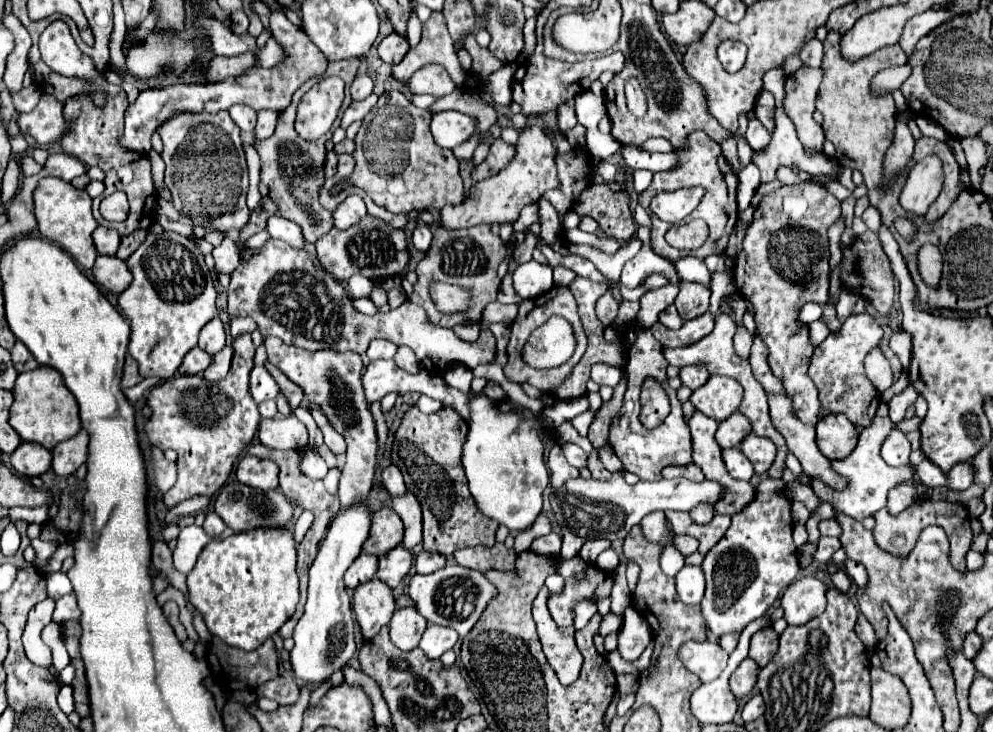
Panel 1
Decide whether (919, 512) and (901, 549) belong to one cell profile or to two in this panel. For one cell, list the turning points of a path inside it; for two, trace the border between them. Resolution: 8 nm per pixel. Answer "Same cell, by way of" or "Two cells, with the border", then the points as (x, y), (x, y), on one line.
Same cell, by way of (906, 547)

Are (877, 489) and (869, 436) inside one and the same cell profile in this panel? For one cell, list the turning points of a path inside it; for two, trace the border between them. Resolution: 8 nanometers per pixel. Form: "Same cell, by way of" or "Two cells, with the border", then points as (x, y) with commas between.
Same cell, by way of (870, 464)

